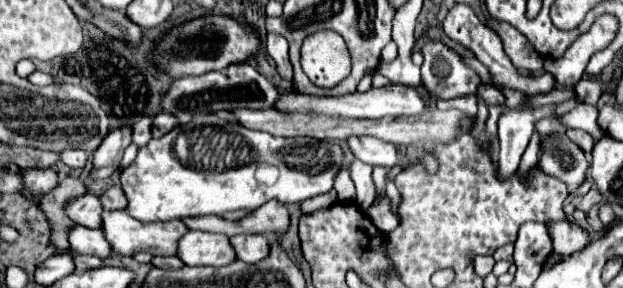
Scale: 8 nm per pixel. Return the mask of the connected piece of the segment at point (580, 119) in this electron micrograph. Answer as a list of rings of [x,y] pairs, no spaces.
[[[576,104],[570,112],[558,116],[558,120],[560,120],[566,128],[582,128],[582,130],[588,132],[594,140],[598,140],[600,136],[604,136],[604,132],[602,132],[600,126],[596,124],[596,116],[598,116],[598,108],[596,108],[596,106]]]

